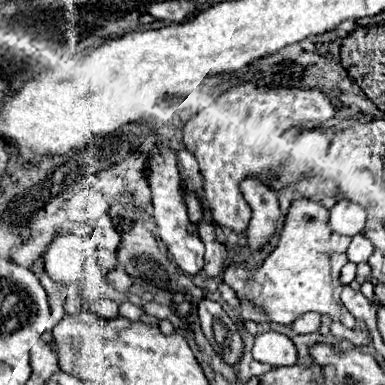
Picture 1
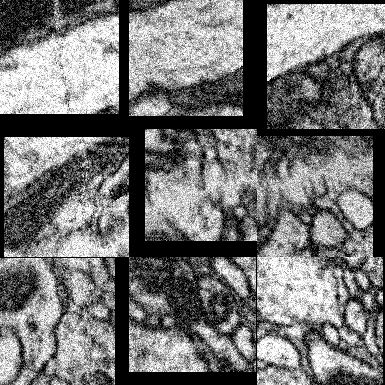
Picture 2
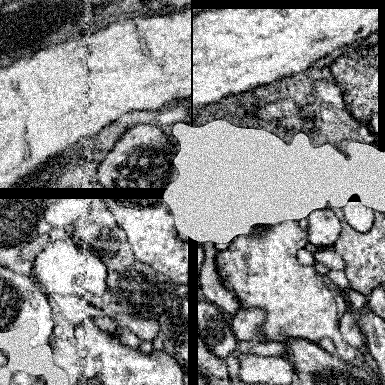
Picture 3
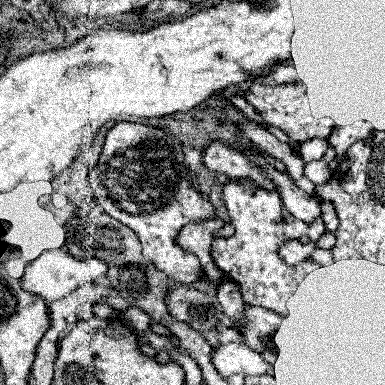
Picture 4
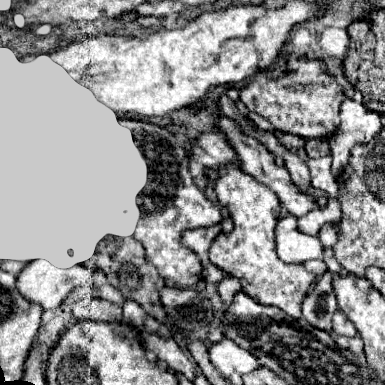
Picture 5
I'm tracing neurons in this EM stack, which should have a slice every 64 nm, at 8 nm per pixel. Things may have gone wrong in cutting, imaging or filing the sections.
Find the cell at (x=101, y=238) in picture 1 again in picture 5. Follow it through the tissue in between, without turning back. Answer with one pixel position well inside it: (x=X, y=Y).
(x=46, y=282)

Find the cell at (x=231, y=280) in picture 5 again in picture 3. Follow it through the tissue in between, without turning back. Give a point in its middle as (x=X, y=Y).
(x=246, y=325)

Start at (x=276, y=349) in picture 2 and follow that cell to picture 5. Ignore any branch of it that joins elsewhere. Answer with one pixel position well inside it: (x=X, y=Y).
(x=228, y=357)

